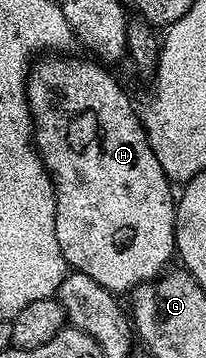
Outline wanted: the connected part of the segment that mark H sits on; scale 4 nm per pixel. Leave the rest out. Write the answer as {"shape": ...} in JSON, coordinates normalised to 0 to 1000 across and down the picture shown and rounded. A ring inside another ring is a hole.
{"shape":[[[223,154],[170,168],[146,184],[146,209],[126,221],[126,285],[146,293],[146,321],[165,330],[165,413],[204,430],[214,466],[243,480],[243,503],[262,511],[272,556],[272,679],[291,679],[291,701],[311,712],[325,743],[354,757],[398,760],[456,779],[466,791],[558,824],[612,824],[786,771],[830,737],[825,715],[850,715],[845,693],[845,587],[854,539],[835,531],[835,508],[796,489],[796,466],[777,466],[777,444],[738,422],[709,385],[709,363],[689,355],[689,330],[660,313],[660,293],[631,285],[621,263],[587,237],[505,193],[485,193],[451,168],[374,170],[340,159],[316,170],[301,154]]]}

